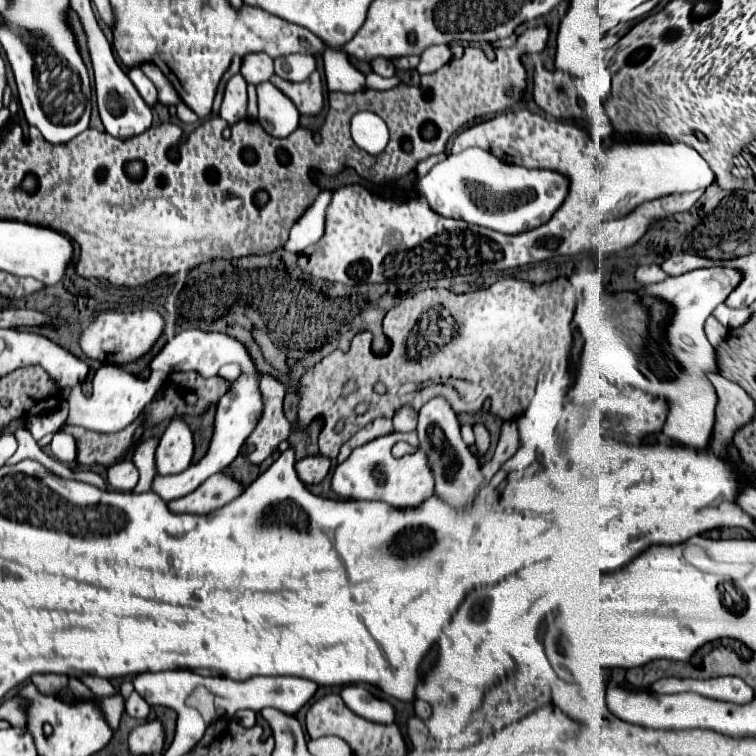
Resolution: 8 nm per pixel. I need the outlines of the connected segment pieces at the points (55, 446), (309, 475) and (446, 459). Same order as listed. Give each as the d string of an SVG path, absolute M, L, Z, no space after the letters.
M66 432L56 434L50 442L50 448L52 448L52 456L60 462L74 462L76 460L76 440Z
M316 454L316 456L306 456L302 460L298 460L294 464L296 468L296 474L298 478L304 482L304 484L316 484L320 482L328 470L330 470L330 460L322 454Z
M442 396L428 400L420 408L420 418L418 418L416 430L418 430L420 446L426 450L430 464L432 464L432 470L434 470L436 494L456 508L462 508L468 502L472 502L472 498L474 498L476 490L480 488L480 484L484 482L484 478L478 472L480 464L478 464L476 456L468 450L468 446L464 444L464 440L460 436L460 424L458 424L456 412L448 404L448 400Z

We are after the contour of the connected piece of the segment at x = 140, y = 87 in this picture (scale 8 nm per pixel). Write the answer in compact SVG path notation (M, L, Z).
M132 68L130 78L132 78L132 84L136 86L136 90L138 90L144 102L148 106L154 106L158 102L158 94L156 94L156 86L152 84L152 80L148 80L140 68Z

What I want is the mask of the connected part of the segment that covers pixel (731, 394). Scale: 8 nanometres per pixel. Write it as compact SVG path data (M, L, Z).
M710 372L708 380L714 384L716 394L718 394L718 406L716 406L716 426L714 426L714 436L710 442L712 452L720 456L726 454L726 442L732 440L734 432L748 424L754 414L754 402L750 396L730 380L722 378L718 372Z

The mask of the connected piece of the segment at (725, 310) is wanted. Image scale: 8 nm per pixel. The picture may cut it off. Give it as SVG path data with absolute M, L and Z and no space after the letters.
M720 304L714 312L712 312L712 316L722 324L722 326L726 326L726 328L740 328L740 326L744 326L752 316L754 316L754 310L752 308L730 308L730 306L726 306L726 304Z

